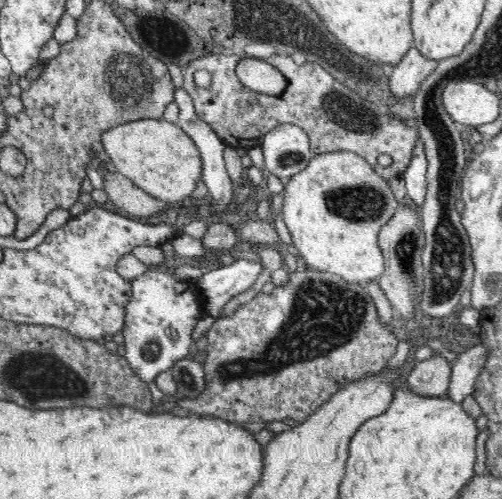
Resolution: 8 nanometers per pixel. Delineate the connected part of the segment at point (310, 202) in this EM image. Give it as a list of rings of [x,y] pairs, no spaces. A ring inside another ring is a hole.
[[[336,151],[314,155],[308,169],[288,181],[290,185],[284,189],[284,221],[308,269],[336,275],[340,281],[364,289],[380,283],[386,273],[380,231],[402,207],[388,179],[382,179],[364,157]]]

